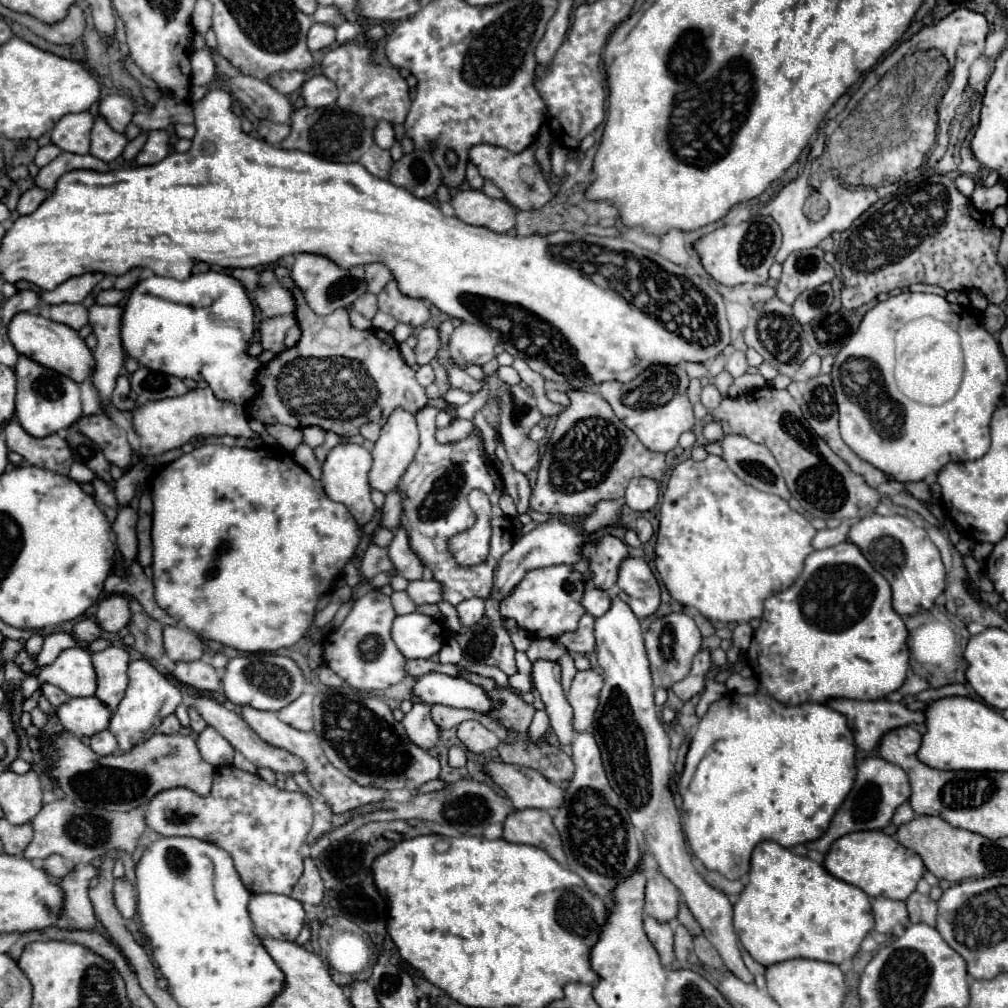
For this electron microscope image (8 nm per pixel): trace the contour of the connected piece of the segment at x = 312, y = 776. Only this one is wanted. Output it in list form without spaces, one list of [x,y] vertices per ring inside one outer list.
[[[243,707],[243,719],[247,721],[247,725],[269,745],[279,747],[279,749],[287,749],[289,753],[293,753],[295,757],[299,757],[305,763],[305,775],[309,777],[311,785],[325,797],[327,805],[331,807],[333,813],[347,813],[351,809],[357,809],[361,805],[367,803],[375,803],[375,801],[383,801],[387,797],[387,789],[377,789],[377,787],[361,787],[357,783],[353,783],[353,779],[349,779],[347,775],[343,775],[341,771],[337,771],[337,767],[333,767],[325,753],[321,751],[321,745],[317,743],[317,735],[313,731],[305,733],[305,731],[297,731],[293,727],[289,727],[287,723],[279,721],[277,713],[271,711],[259,711],[253,707]]]

